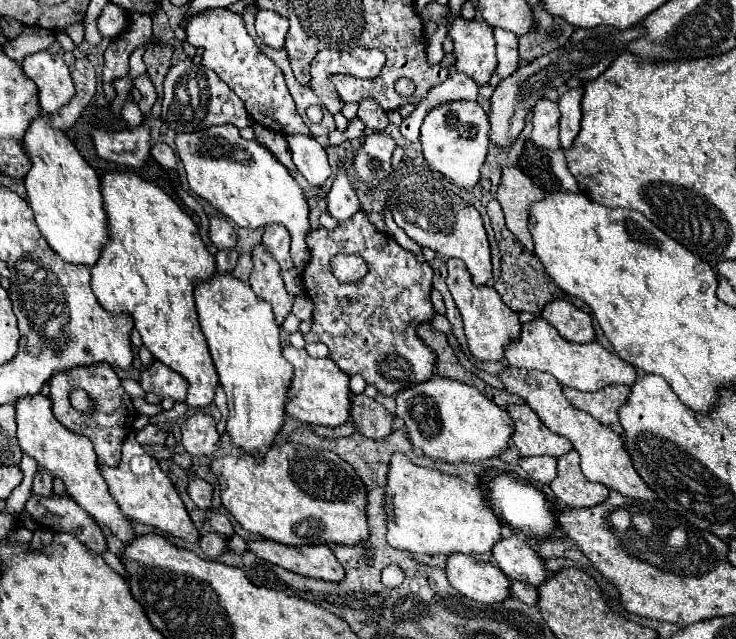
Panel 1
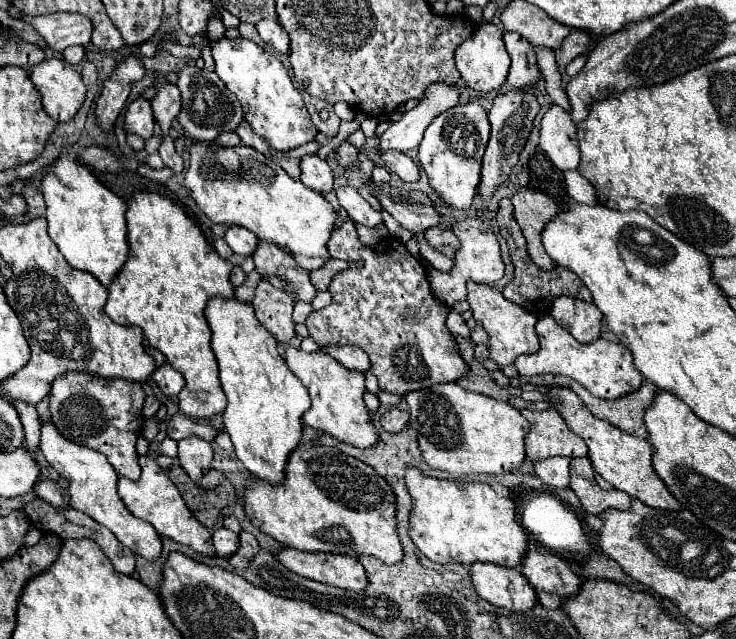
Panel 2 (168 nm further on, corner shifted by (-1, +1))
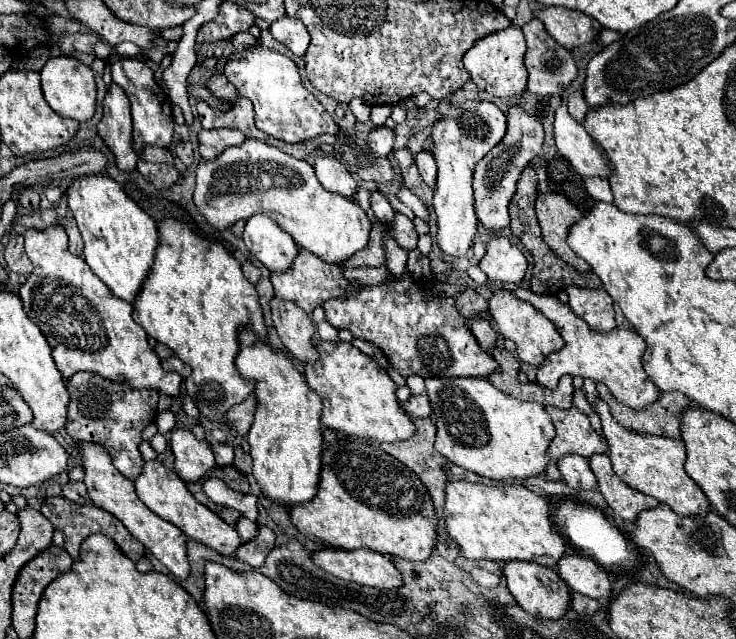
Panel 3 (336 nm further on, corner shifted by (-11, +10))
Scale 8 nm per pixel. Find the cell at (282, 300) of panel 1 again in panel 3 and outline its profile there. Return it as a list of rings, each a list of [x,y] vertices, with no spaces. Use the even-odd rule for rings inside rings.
[[[277,298],[271,300],[271,312],[275,330],[289,354],[301,364],[315,364],[319,360],[319,352],[313,342],[315,326],[311,318],[299,306]]]

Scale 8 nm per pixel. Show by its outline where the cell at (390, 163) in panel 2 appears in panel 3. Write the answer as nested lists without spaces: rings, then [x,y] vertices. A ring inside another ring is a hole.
[[[419,152],[419,154],[415,156],[415,164],[417,164],[419,172],[421,172],[421,178],[423,178],[431,188],[435,188],[437,162],[435,162],[433,154],[431,154],[431,152]]]

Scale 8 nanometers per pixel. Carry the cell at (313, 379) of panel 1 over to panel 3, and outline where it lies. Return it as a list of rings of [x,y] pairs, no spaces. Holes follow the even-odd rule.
[[[317,342],[317,348],[321,352],[321,360],[305,370],[305,380],[323,402],[321,422],[325,428],[377,442],[407,440],[415,434],[411,416],[395,396],[397,384],[373,356],[363,354],[351,342]]]

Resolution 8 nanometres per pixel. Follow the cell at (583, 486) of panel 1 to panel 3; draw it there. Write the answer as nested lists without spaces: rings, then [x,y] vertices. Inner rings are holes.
[[[599,454],[599,456],[591,456],[589,460],[591,470],[597,476],[599,482],[599,492],[605,496],[609,508],[621,516],[623,520],[635,522],[637,514],[641,510],[649,510],[649,508],[657,508],[661,502],[645,496],[633,488],[629,488],[611,468],[611,460],[607,454]]]

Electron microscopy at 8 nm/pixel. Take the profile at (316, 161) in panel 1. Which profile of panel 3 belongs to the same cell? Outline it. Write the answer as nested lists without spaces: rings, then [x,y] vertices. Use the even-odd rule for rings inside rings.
[[[319,156],[315,160],[315,174],[317,180],[321,182],[321,186],[329,192],[335,192],[343,198],[355,198],[357,194],[357,182],[353,180],[353,176],[343,168],[343,164],[339,164],[339,160],[335,160],[333,156]]]

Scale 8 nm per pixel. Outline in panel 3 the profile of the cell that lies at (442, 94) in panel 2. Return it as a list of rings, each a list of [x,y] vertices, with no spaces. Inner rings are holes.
[[[381,126],[377,130],[373,130],[369,136],[367,136],[367,144],[371,148],[371,152],[375,156],[381,156],[381,158],[387,158],[391,148],[393,148],[393,142],[395,142],[395,130],[387,128],[387,126]]]

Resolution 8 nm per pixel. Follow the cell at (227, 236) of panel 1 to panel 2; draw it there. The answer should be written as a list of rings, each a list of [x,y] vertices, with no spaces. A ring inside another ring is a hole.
[[[231,225],[227,231],[225,231],[225,237],[227,245],[233,249],[233,253],[237,255],[251,255],[255,249],[257,249],[257,237],[253,233],[249,233],[249,229],[245,227],[237,227],[237,225]]]

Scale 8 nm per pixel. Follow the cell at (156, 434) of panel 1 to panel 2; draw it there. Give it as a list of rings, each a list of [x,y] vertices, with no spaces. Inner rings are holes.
[[[181,413],[173,415],[167,421],[167,437],[171,437],[173,441],[181,441],[181,439],[191,437],[191,435],[197,435],[197,437],[203,437],[203,439],[213,441],[213,437],[217,433],[219,433],[217,429],[213,429],[209,425],[203,425],[203,423],[195,423],[195,421],[191,421],[189,417],[185,417]]]

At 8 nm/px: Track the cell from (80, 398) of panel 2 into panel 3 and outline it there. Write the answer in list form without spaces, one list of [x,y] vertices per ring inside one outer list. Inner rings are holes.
[[[77,372],[67,380],[67,390],[71,394],[69,414],[67,414],[67,434],[79,444],[99,444],[103,446],[113,466],[129,480],[135,480],[143,470],[143,458],[139,452],[141,432],[157,416],[157,398],[155,390],[135,390],[127,384],[115,384],[103,380],[95,372]]]

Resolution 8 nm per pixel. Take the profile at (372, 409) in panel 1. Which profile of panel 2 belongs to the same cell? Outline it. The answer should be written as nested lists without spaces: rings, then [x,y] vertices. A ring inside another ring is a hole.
[[[391,409],[391,411],[385,411],[385,415],[381,417],[381,427],[389,433],[397,433],[401,431],[409,421],[409,411],[407,409]]]

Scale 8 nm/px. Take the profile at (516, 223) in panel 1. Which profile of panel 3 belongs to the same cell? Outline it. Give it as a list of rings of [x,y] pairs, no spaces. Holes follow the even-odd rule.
[[[539,194],[535,208],[537,208],[537,218],[539,218],[539,224],[543,230],[543,240],[547,242],[547,246],[557,256],[567,260],[573,268],[587,274],[591,270],[589,264],[583,258],[579,258],[565,242],[569,228],[575,222],[579,222],[585,214],[581,210],[577,210],[561,194]]]

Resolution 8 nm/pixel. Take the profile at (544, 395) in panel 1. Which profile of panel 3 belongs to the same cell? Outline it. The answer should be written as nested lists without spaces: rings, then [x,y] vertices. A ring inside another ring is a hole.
[[[595,400],[595,412],[601,418],[605,438],[609,442],[609,458],[613,462],[615,474],[629,484],[633,490],[639,490],[647,496],[661,500],[671,506],[673,512],[693,518],[705,518],[711,512],[711,502],[703,490],[687,476],[685,472],[685,444],[683,440],[663,438],[663,436],[639,436],[623,428],[609,412],[609,406],[603,400]]]

